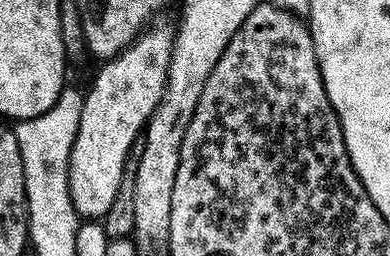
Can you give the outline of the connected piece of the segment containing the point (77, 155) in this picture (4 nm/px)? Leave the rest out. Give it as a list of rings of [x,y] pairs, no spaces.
[[[173,23],[157,24],[147,27],[113,60],[105,61],[90,89],[85,89],[80,126],[68,166],[72,206],[83,221],[101,221],[108,214],[108,206],[112,206],[120,190],[126,159],[134,141],[143,135],[150,115],[162,101],[176,28]]]

